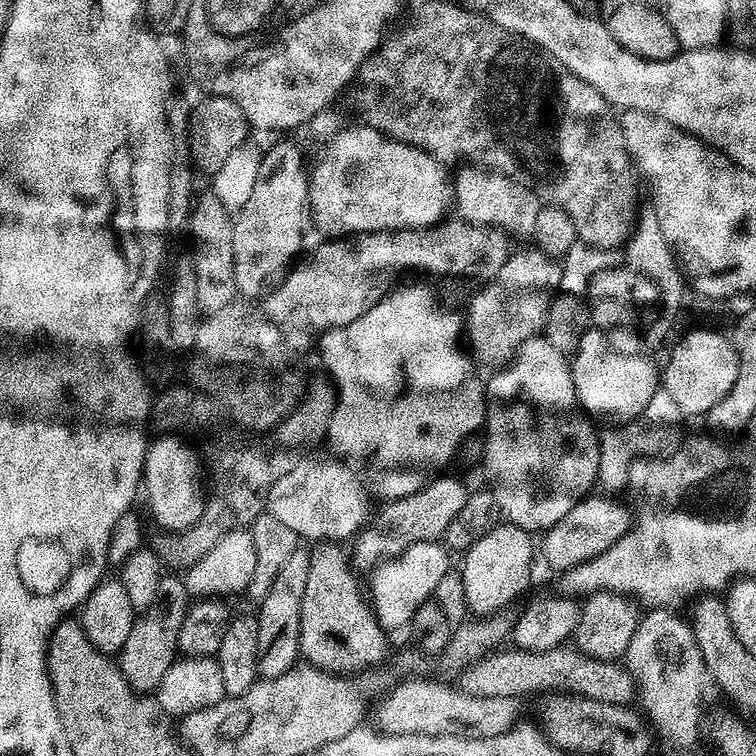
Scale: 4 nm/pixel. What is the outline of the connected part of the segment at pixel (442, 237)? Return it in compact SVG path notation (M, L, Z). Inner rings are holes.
M452 219L433 224L430 228L361 232L347 238L329 239L313 256L305 255L284 279L267 293L263 301L265 304L262 305L263 311L268 319L273 320L278 326L278 330L287 338L293 349L301 350L300 348L308 348L311 344L313 347L317 337L330 331L331 328L341 328L354 322L354 318L362 318L366 310L370 310L383 296L388 295L394 284L392 279L402 275L403 272L429 272L432 276L449 276L452 280L465 280L466 283L472 284L471 286L487 284L508 261L510 255L508 233L501 232L499 228L484 228L481 224L467 224L465 220Z

